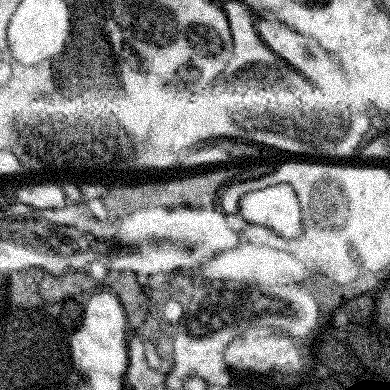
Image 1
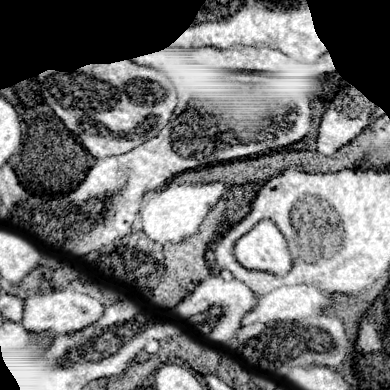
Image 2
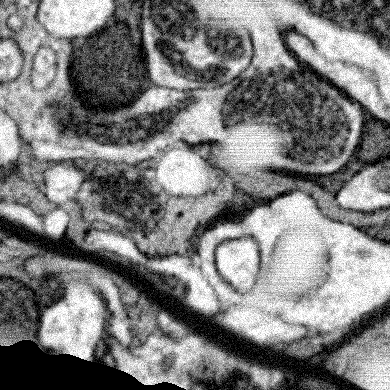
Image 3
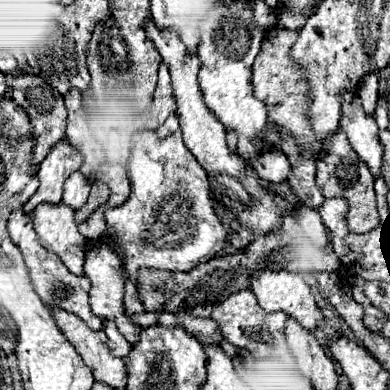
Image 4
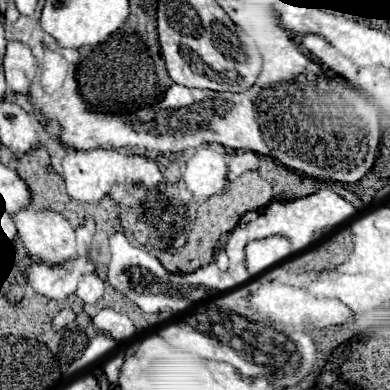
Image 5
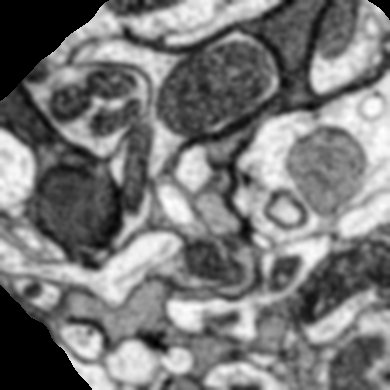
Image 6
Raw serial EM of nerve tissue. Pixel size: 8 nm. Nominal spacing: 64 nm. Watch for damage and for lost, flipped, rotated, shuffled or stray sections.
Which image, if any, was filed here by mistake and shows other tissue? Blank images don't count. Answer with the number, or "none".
4

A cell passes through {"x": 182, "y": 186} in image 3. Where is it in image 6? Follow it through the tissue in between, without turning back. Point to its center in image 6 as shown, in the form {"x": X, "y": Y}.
{"x": 173, "y": 201}

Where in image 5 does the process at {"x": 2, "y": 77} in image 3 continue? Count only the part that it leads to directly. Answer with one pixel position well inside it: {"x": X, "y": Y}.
{"x": 20, "y": 65}

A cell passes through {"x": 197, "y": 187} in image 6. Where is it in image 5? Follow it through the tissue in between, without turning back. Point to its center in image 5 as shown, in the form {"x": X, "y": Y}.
{"x": 245, "y": 161}

